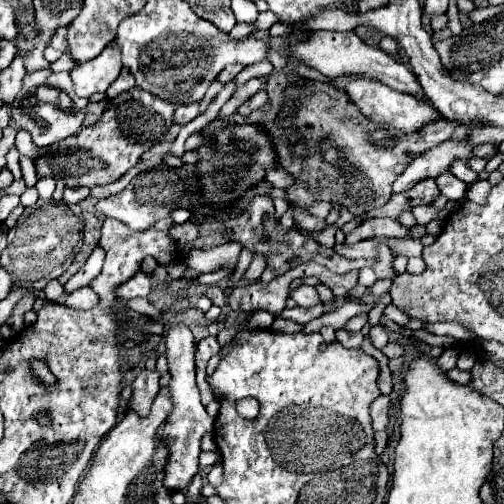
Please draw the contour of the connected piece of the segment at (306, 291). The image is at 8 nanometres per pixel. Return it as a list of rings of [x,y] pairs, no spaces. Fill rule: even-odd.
[[[301,285],[299,289],[295,289],[291,293],[291,299],[297,303],[297,307],[301,309],[313,309],[315,305],[321,303],[319,295],[315,293],[315,287],[309,287],[309,285]]]

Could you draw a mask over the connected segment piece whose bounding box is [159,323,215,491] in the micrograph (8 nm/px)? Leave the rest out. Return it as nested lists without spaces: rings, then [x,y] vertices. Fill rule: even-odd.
[[[173,323],[167,333],[165,333],[165,343],[167,343],[167,359],[169,359],[169,371],[171,371],[171,381],[169,381],[169,391],[171,399],[175,403],[173,413],[165,421],[165,425],[159,431],[161,439],[169,441],[169,463],[165,467],[165,487],[169,491],[181,491],[185,489],[193,475],[199,469],[199,453],[201,453],[201,439],[213,431],[215,419],[205,411],[199,399],[199,391],[195,385],[195,363],[193,363],[193,333],[185,323]]]

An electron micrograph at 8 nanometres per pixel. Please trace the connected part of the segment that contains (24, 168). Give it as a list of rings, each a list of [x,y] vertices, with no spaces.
[[[21,155],[19,158],[21,172],[23,180],[27,186],[27,188],[31,188],[35,186],[38,181],[38,178],[35,174],[35,169],[33,165],[33,160],[27,156]]]

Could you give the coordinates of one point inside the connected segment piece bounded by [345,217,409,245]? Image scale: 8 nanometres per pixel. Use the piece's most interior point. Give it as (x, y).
(385, 227)

